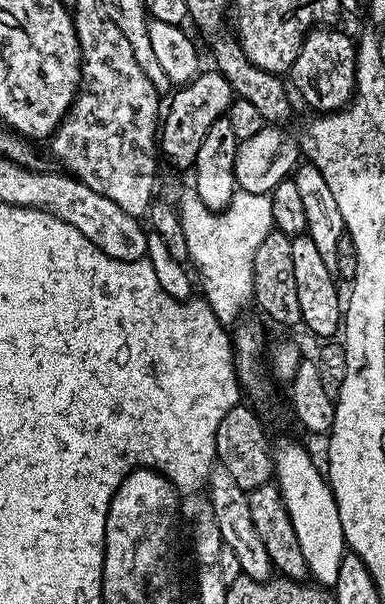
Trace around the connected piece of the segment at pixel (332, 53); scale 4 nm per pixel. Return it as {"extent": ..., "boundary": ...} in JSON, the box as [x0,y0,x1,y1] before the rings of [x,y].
{"extent":[290,28,357,112],"boundary":[[[340,28],[310,31],[290,71],[291,89],[295,93],[297,90],[305,104],[313,106],[316,112],[343,110],[356,92],[356,48],[357,43],[353,39],[351,42]]]}

